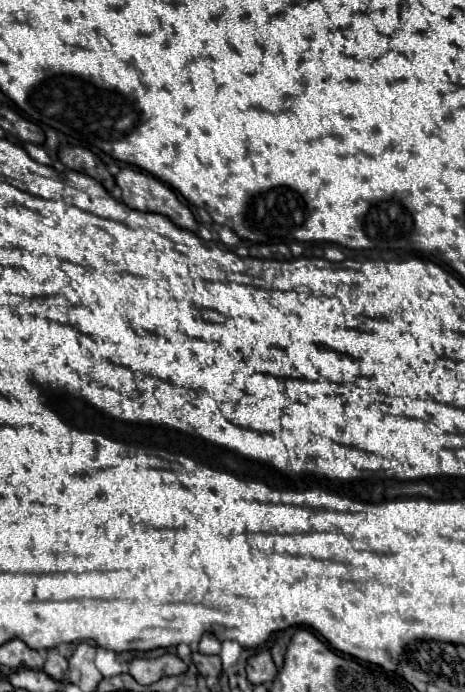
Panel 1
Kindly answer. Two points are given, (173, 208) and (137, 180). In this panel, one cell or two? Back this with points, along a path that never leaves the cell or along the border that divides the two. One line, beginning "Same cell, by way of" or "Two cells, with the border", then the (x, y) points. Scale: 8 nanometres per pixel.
Same cell, by way of (172, 199), (157, 188)

